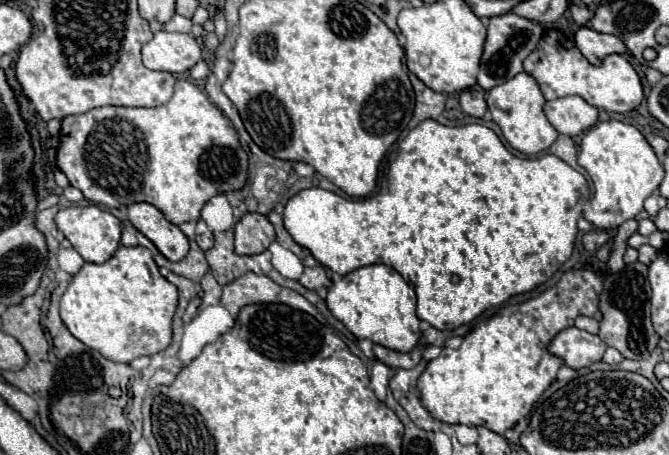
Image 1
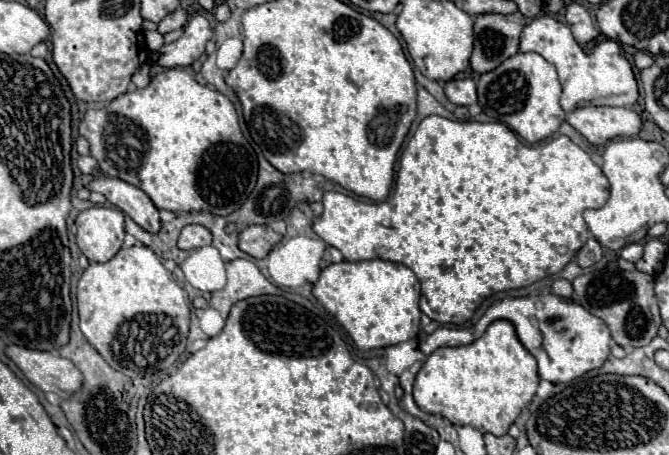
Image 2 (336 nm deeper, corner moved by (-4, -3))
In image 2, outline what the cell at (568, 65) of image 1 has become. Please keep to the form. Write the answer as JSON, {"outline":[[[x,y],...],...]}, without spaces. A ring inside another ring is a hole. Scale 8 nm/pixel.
{"outline":[[[551,16],[533,18],[521,32],[521,52],[537,52],[557,68],[559,82],[563,86],[561,108],[571,112],[583,104],[595,106],[633,106],[639,98],[637,80],[633,76],[629,60],[621,54],[621,46],[613,40],[599,42],[591,54],[587,54],[573,38],[571,28]]]}

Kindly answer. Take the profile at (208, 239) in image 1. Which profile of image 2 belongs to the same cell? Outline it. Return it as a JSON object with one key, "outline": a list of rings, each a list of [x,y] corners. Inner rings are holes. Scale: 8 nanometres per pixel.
{"outline":[[[189,224],[181,230],[179,248],[181,250],[195,250],[195,248],[203,248],[203,246],[211,244],[211,240],[213,240],[213,236],[211,236],[211,232],[207,232],[205,226]]]}

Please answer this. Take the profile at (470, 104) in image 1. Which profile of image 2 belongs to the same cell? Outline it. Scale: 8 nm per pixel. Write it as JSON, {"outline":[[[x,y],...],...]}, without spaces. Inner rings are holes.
{"outline":[[[471,78],[451,80],[445,86],[445,94],[457,106],[471,106],[477,102],[477,84]]]}

